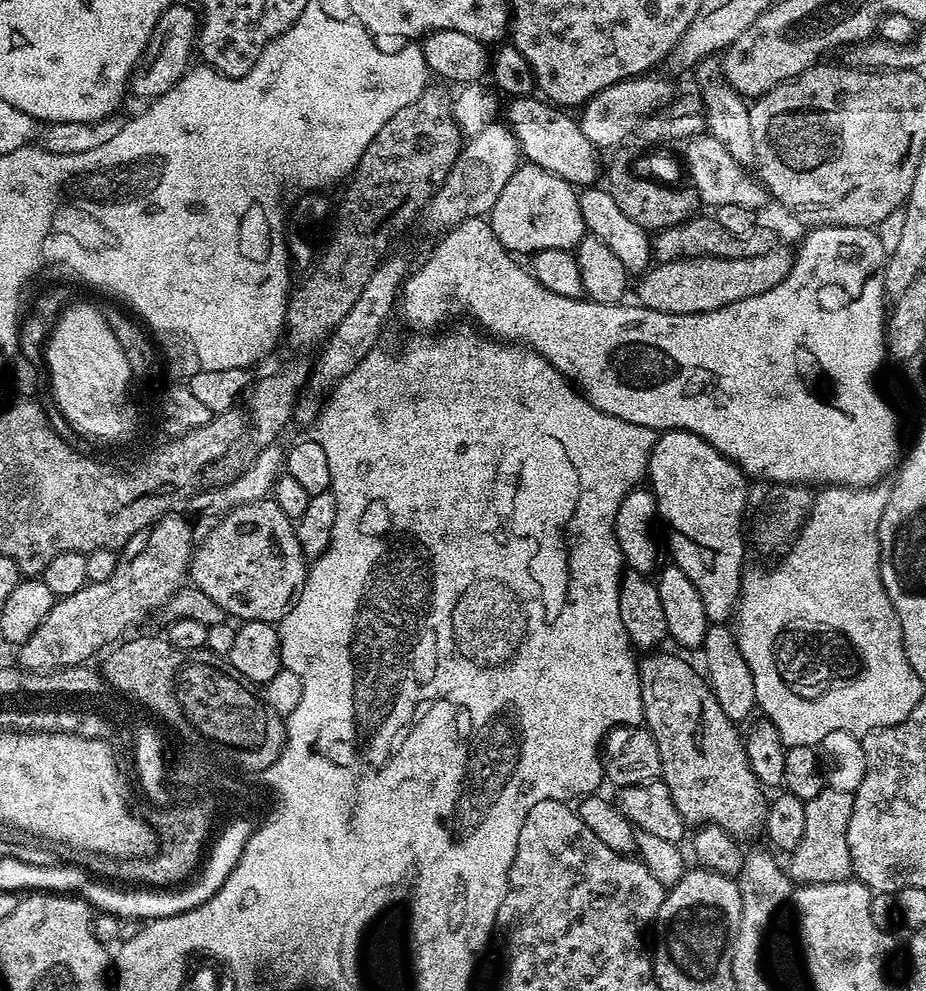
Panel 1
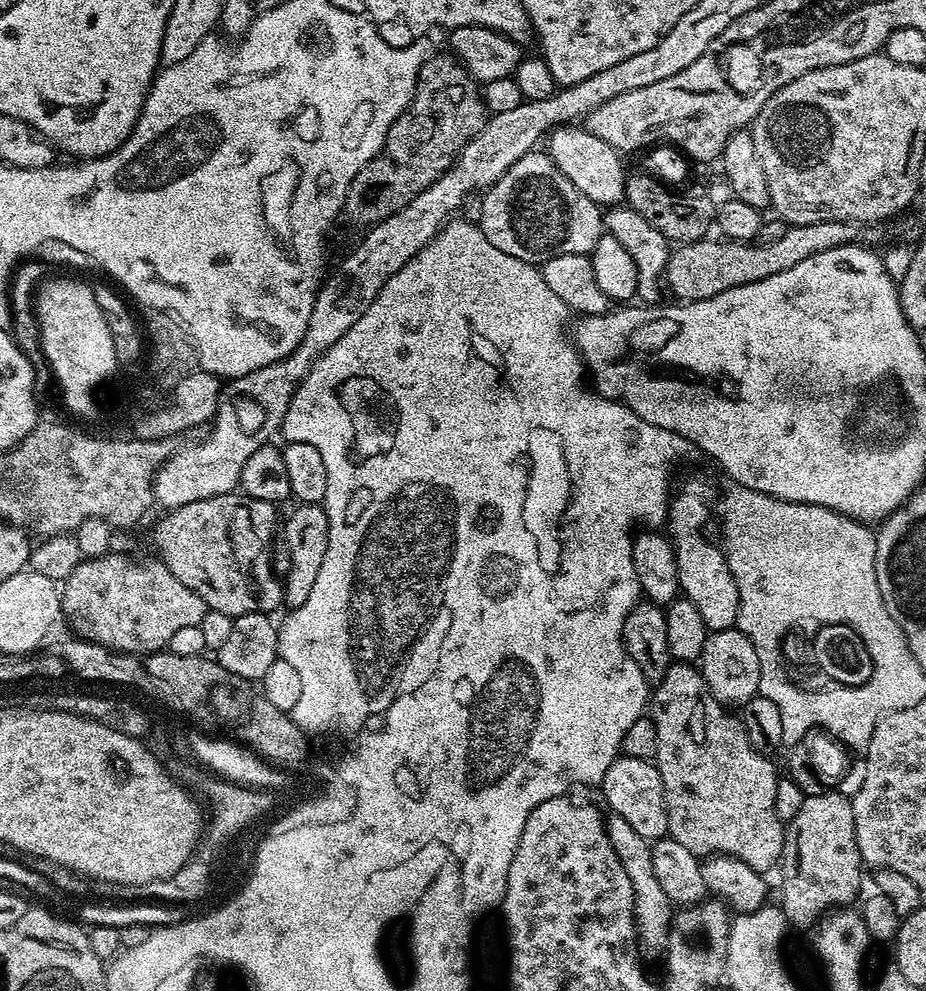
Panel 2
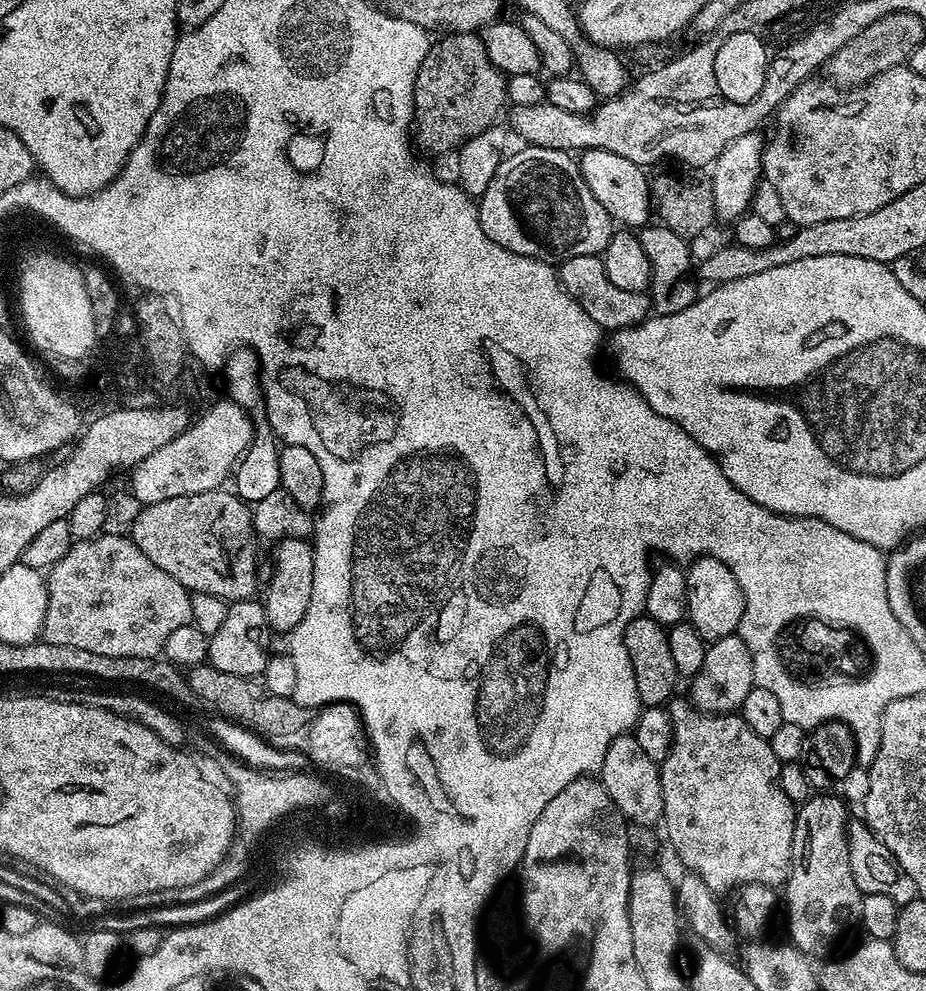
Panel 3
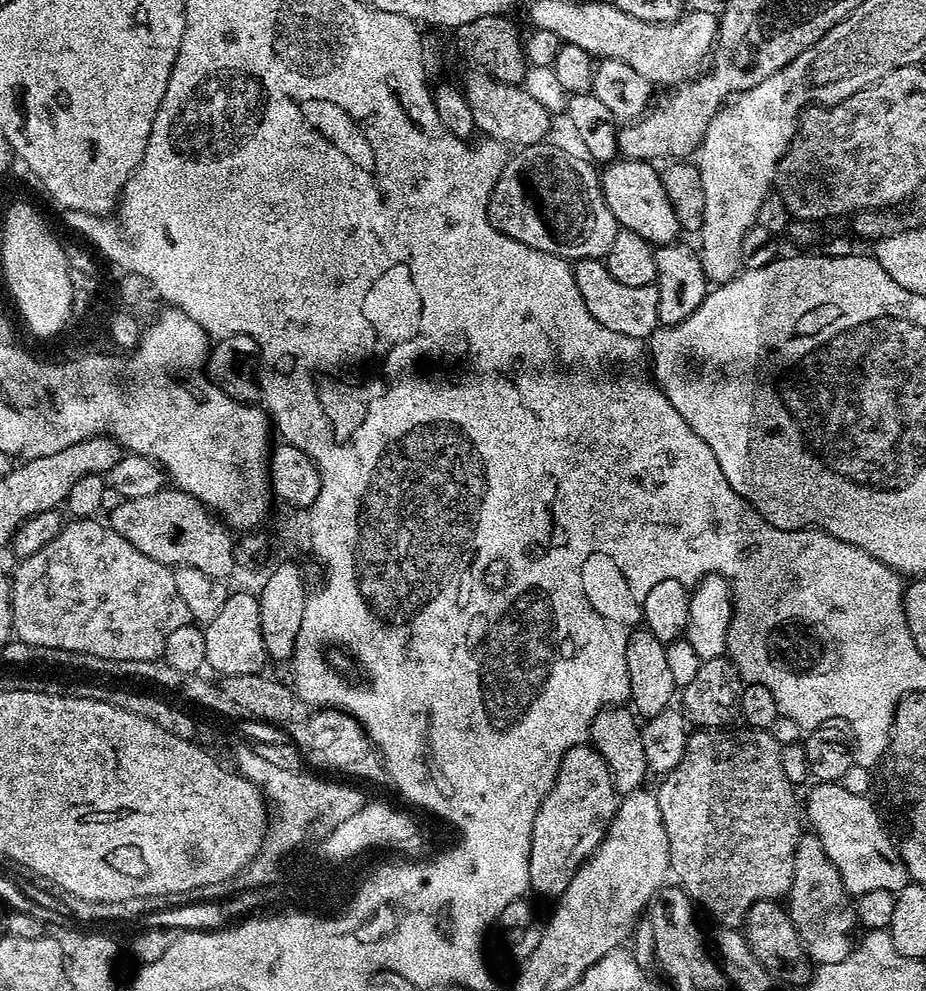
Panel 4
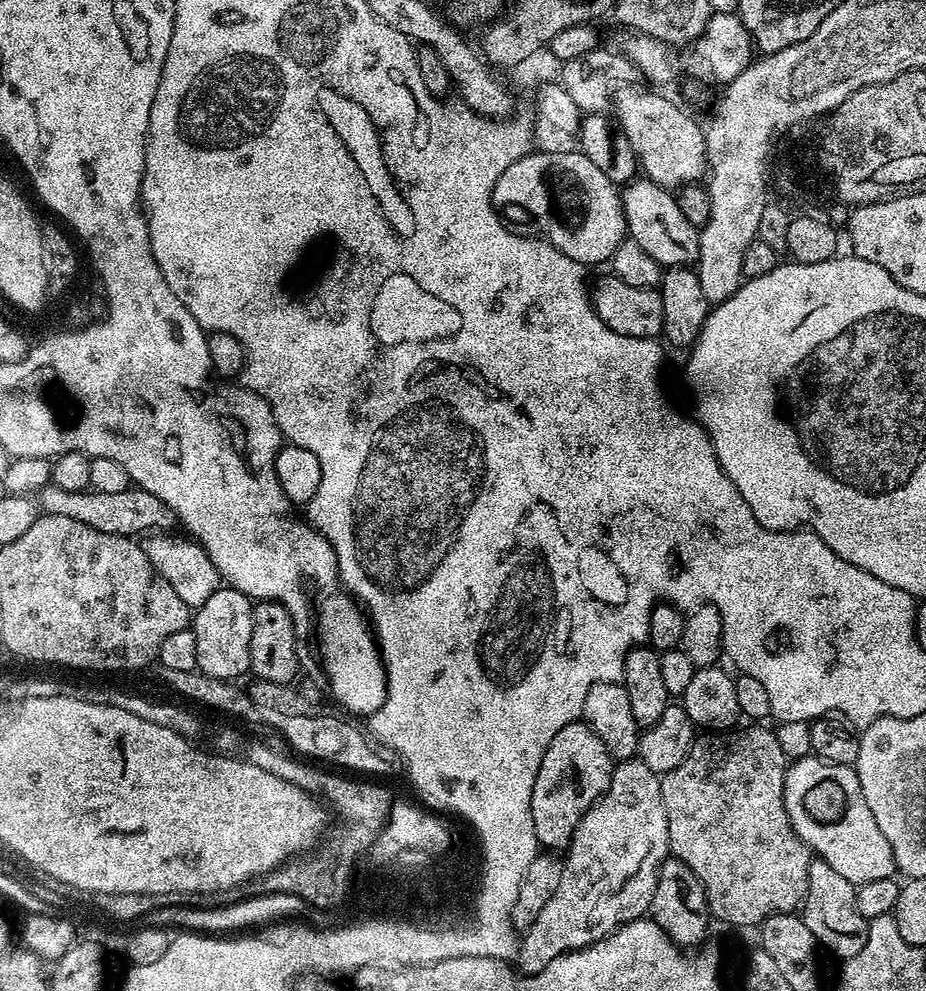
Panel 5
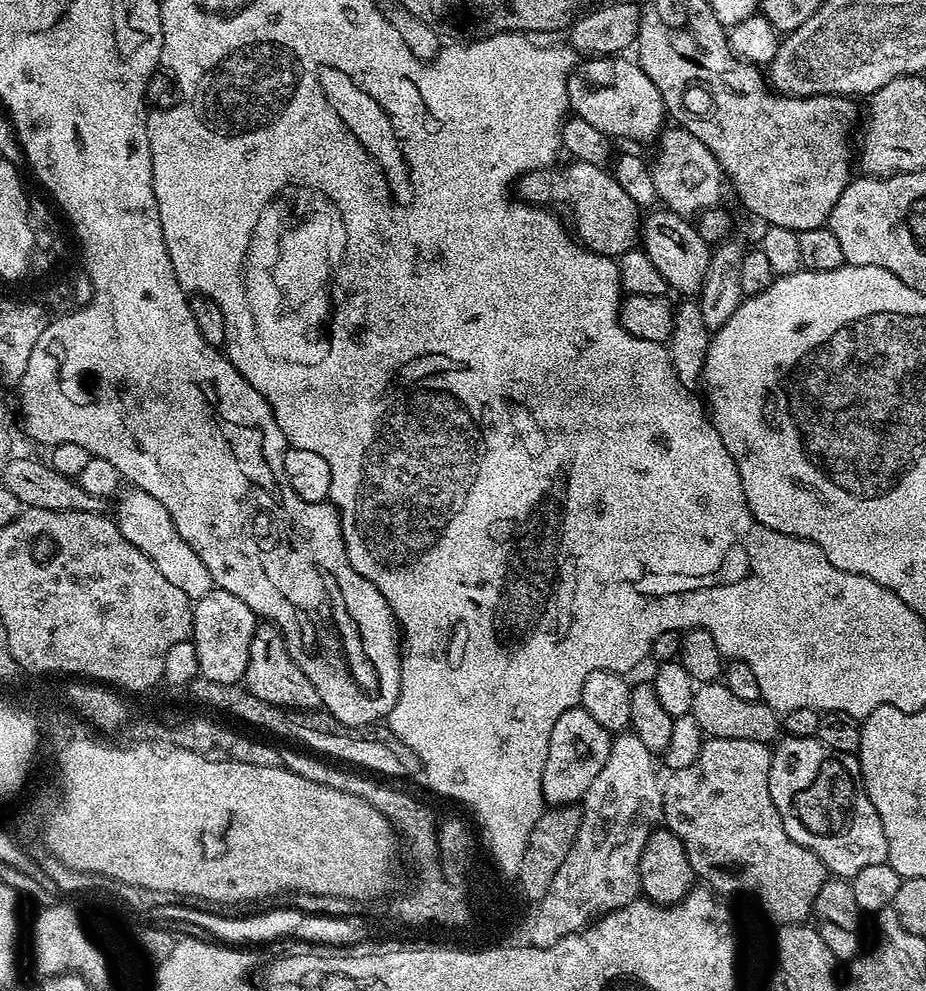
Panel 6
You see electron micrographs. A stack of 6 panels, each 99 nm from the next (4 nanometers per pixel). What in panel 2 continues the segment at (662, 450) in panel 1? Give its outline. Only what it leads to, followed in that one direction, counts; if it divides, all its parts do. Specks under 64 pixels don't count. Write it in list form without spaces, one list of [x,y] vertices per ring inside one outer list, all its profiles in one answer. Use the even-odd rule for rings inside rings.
[[[688,480],[680,488],[680,493],[671,497],[668,506],[666,532],[672,542],[672,549],[676,552],[678,566],[678,582],[681,593],[690,602],[698,614],[702,614],[702,622],[706,622],[709,632],[726,630],[736,627],[740,599],[738,586],[730,574],[730,566],[726,562],[721,545],[711,544],[704,537],[700,527],[710,520],[710,509],[714,504],[714,492],[704,480]]]

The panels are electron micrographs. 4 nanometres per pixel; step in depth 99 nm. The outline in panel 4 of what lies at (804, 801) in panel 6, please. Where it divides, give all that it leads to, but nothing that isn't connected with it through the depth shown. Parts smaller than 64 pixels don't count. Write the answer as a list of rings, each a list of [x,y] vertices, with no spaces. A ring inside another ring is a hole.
[[[820,782],[816,789],[808,796],[808,808],[806,804],[806,820],[812,823],[811,831],[822,842],[822,848],[834,862],[846,890],[854,898],[866,894],[866,890],[890,890],[898,893],[910,883],[908,867],[904,859],[900,857],[900,849],[895,839],[888,837],[876,808],[864,796],[855,796],[845,785],[840,782]]]

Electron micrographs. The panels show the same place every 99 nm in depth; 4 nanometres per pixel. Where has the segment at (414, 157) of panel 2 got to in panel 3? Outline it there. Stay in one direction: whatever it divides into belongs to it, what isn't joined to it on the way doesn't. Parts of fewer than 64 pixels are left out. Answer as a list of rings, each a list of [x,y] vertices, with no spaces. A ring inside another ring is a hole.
[[[449,31],[440,37],[442,38],[437,44],[436,41],[429,43],[426,58],[422,58],[418,74],[414,78],[414,140],[428,152],[452,152],[464,141],[482,135],[487,128],[500,120],[500,111],[502,116],[504,104],[509,103],[508,81],[504,73],[499,72],[488,61],[486,46],[476,32]]]

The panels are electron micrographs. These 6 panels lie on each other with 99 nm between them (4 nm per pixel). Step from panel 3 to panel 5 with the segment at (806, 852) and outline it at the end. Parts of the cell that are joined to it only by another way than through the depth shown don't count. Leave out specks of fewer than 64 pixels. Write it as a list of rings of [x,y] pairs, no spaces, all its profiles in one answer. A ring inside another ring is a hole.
[[[814,858],[808,869],[808,885],[802,905],[802,915],[810,934],[814,934],[821,949],[829,948],[841,961],[849,960],[862,946],[866,946],[868,921],[858,914],[856,901],[857,885],[851,884],[838,870],[832,869],[826,861]]]

